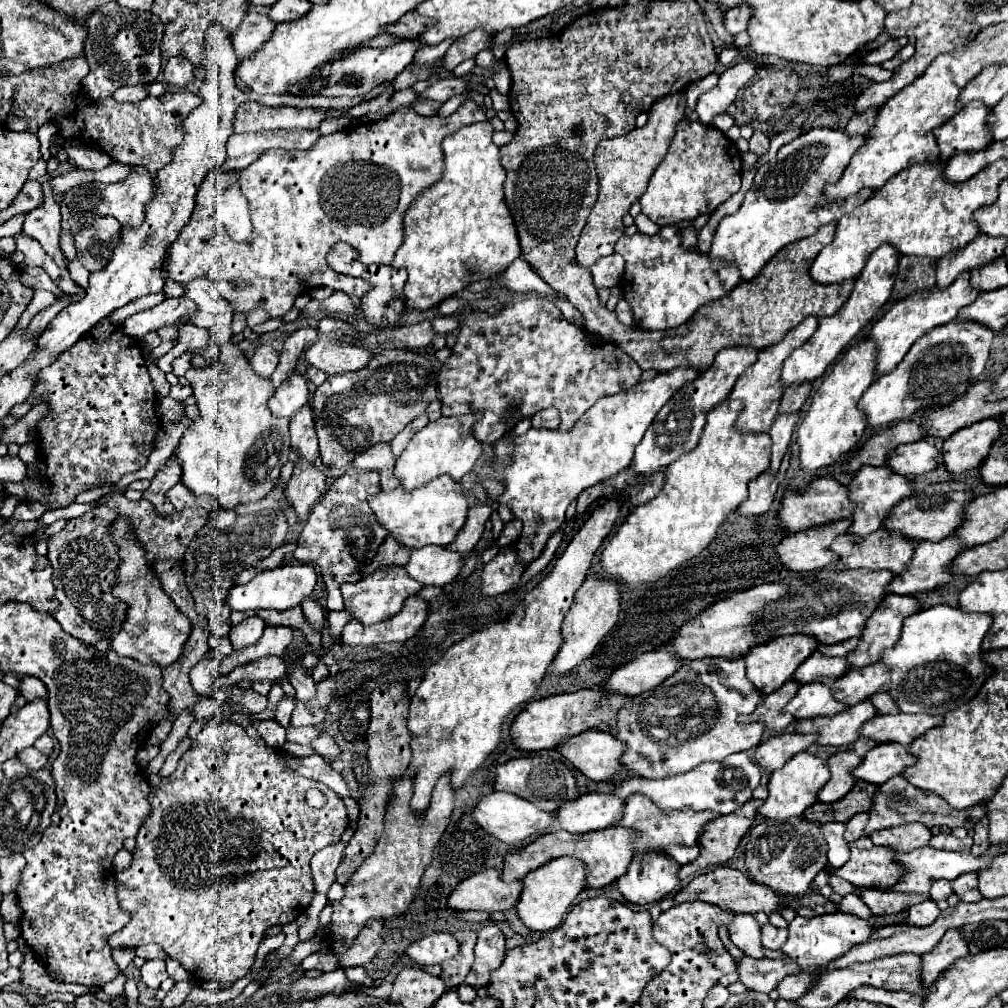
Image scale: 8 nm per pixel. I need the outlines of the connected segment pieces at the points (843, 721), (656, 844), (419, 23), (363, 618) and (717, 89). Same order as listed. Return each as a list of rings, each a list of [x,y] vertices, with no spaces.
[[[865,699],[853,707],[847,707],[847,711],[841,711],[839,715],[833,715],[833,717],[797,721],[795,731],[819,733],[821,745],[843,747],[843,745],[851,745],[859,737],[863,723],[871,721],[875,715],[877,715],[875,705],[871,703],[871,699]]]
[[[635,793],[625,801],[625,813],[617,825],[639,829],[639,833],[641,833],[641,839],[637,843],[639,851],[657,851],[657,849],[669,847],[673,843],[687,845],[687,847],[695,845],[703,831],[703,825],[715,817],[719,817],[719,811],[699,811],[699,813],[697,811],[681,811],[681,809],[665,811],[665,809],[659,809],[647,795]]]
[[[415,11],[403,15],[403,19],[399,19],[399,23],[393,23],[391,27],[387,27],[387,33],[391,35],[399,35],[405,39],[417,39],[419,31],[423,31],[423,27],[427,27],[427,23],[431,23],[431,19],[417,15]]]
[[[381,567],[373,575],[367,575],[367,577],[359,579],[357,583],[341,583],[341,593],[345,599],[345,611],[351,613],[353,619],[363,623],[363,625],[381,623],[383,619],[393,617],[399,611],[399,607],[403,605],[403,601],[407,597],[415,595],[419,589],[421,589],[421,583],[415,583],[403,571],[403,567]]]
[[[739,63],[733,67],[727,67],[719,75],[719,83],[703,93],[697,101],[697,115],[703,125],[711,125],[715,115],[721,115],[727,111],[727,107],[735,101],[737,91],[755,75],[755,65],[751,63]]]

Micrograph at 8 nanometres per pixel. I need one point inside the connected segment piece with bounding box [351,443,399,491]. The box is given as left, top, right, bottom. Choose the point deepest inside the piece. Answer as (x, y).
(379, 458)

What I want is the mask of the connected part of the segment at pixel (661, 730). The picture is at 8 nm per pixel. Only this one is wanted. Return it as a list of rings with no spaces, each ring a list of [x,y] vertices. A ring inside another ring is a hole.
[[[695,659],[685,661],[683,667],[665,679],[655,691],[647,691],[643,695],[633,697],[631,711],[621,711],[617,717],[617,733],[615,737],[627,743],[627,751],[623,753],[623,765],[629,767],[635,775],[647,779],[665,779],[681,773],[693,771],[703,761],[725,759],[731,753],[751,751],[763,743],[767,725],[765,723],[739,723],[737,717],[751,715],[755,707],[763,701],[763,693],[747,679],[743,659]]]

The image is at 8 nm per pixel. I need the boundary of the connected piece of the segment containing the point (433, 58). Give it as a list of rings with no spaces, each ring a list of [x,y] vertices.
[[[447,39],[447,41],[439,43],[439,45],[435,45],[435,47],[421,45],[419,51],[415,53],[415,59],[413,59],[413,61],[415,61],[417,65],[429,65],[429,67],[433,67],[433,65],[439,63],[439,59],[445,55],[445,51],[447,51],[447,47],[449,47],[451,43],[453,43],[453,41]]]

